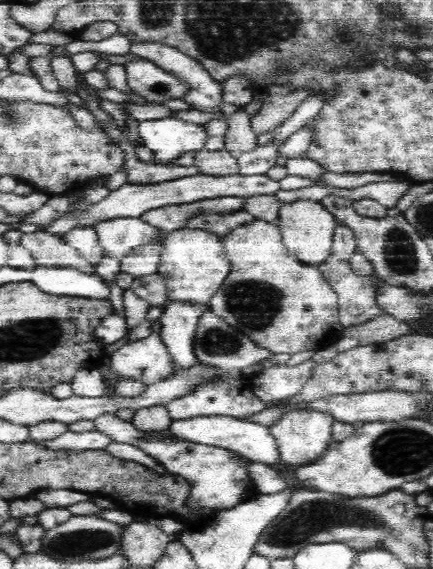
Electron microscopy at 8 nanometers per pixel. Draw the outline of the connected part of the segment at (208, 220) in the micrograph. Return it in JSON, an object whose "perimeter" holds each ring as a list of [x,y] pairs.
{"perimeter":[[[249,210],[239,212],[239,214],[201,214],[201,216],[195,216],[193,220],[189,220],[186,229],[204,230],[222,238],[234,228],[243,226],[243,224],[249,224],[253,220],[256,220],[256,218]]]}

